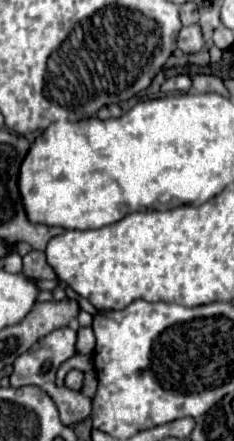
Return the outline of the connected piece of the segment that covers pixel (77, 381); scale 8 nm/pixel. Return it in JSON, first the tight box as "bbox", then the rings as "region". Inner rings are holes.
{"bbox":[66,370,84,390],"region":[[[70,370],[68,376],[66,376],[66,386],[70,386],[72,390],[82,390],[84,374],[80,370]]]}

